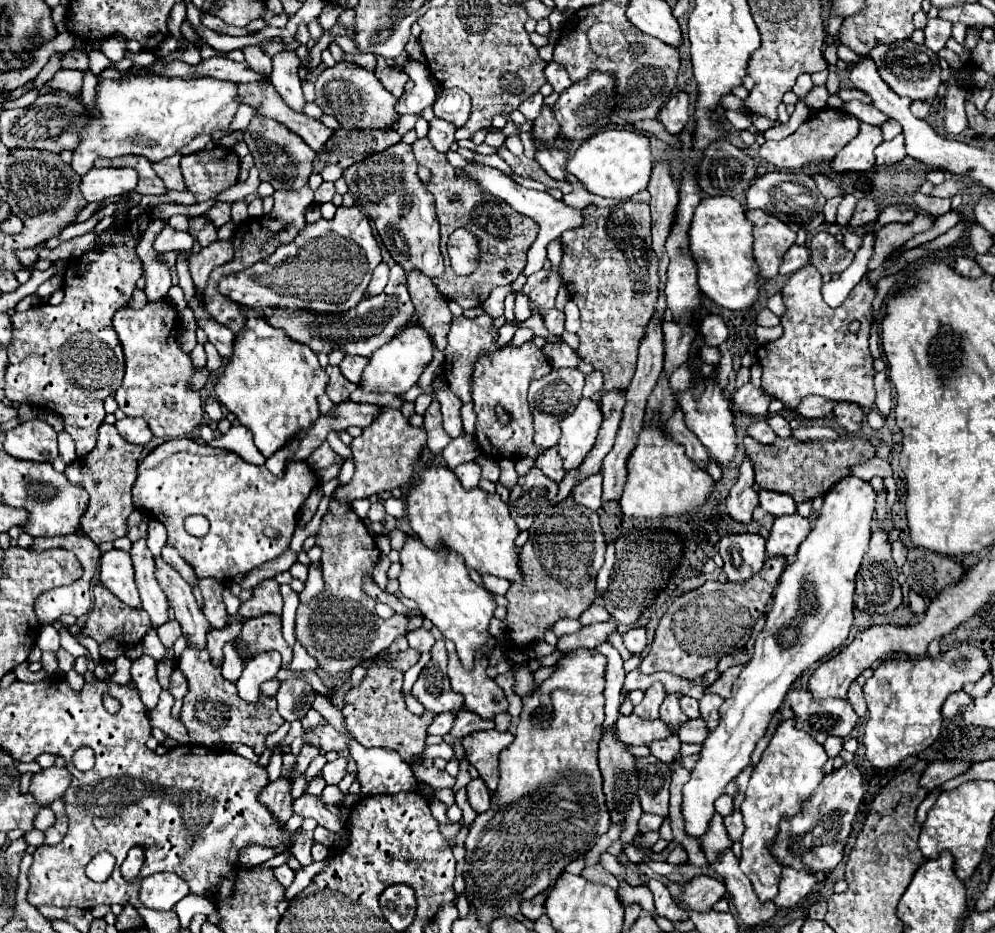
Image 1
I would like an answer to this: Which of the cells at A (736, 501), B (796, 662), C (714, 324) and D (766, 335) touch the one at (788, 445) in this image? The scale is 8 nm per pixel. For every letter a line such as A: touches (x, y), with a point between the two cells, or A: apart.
A: touches (753, 472)
B: touches (836, 483)
C: apart
D: apart

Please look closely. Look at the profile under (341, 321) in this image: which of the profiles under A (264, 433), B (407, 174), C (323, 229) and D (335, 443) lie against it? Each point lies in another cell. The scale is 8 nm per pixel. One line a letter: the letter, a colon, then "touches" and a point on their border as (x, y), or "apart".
A: touches (289, 335)
B: touches (401, 266)
C: touches (315, 314)
D: apart

